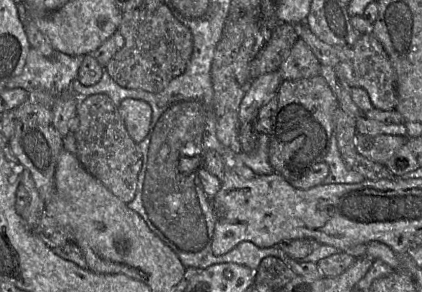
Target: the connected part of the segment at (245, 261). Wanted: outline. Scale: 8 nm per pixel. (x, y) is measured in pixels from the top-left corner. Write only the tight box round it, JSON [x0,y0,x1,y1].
[199,241,284,271]

